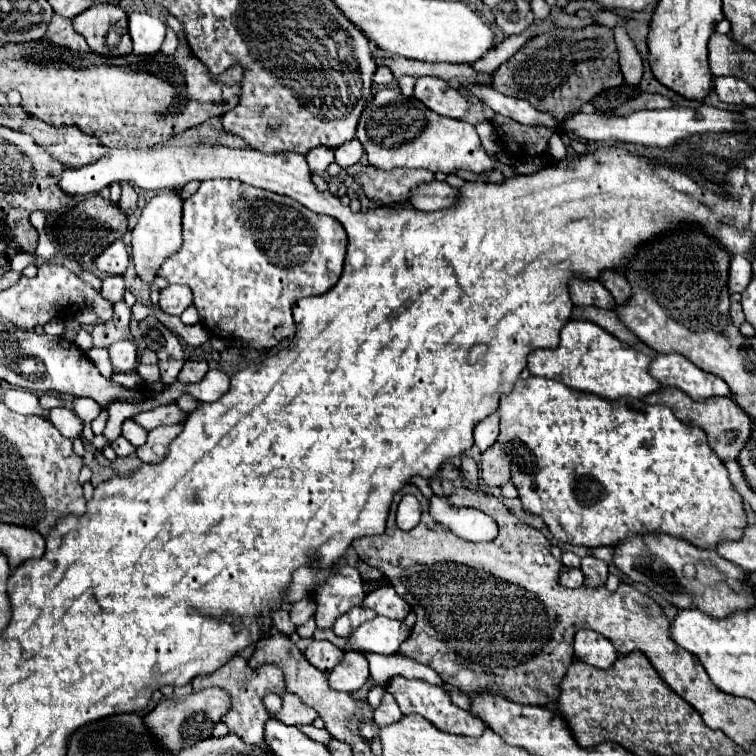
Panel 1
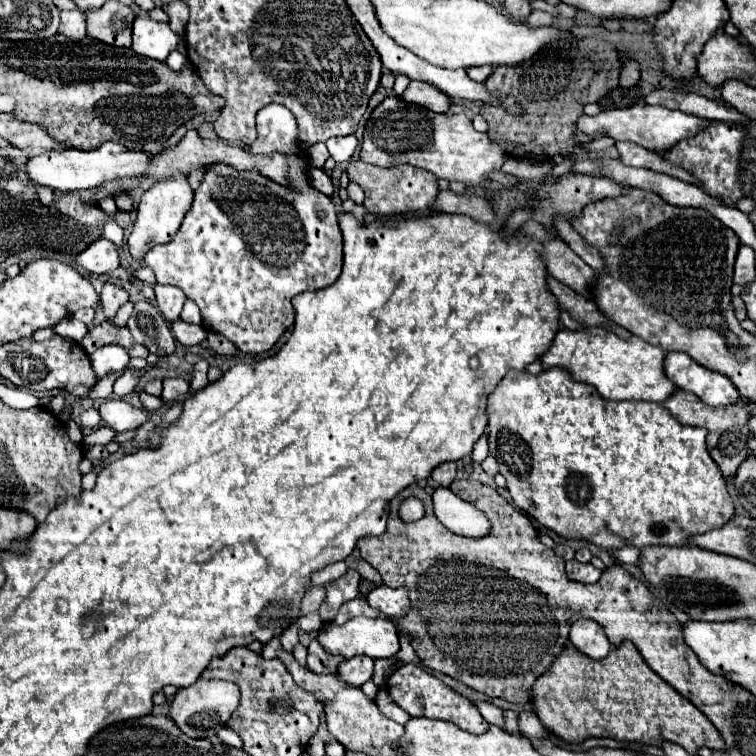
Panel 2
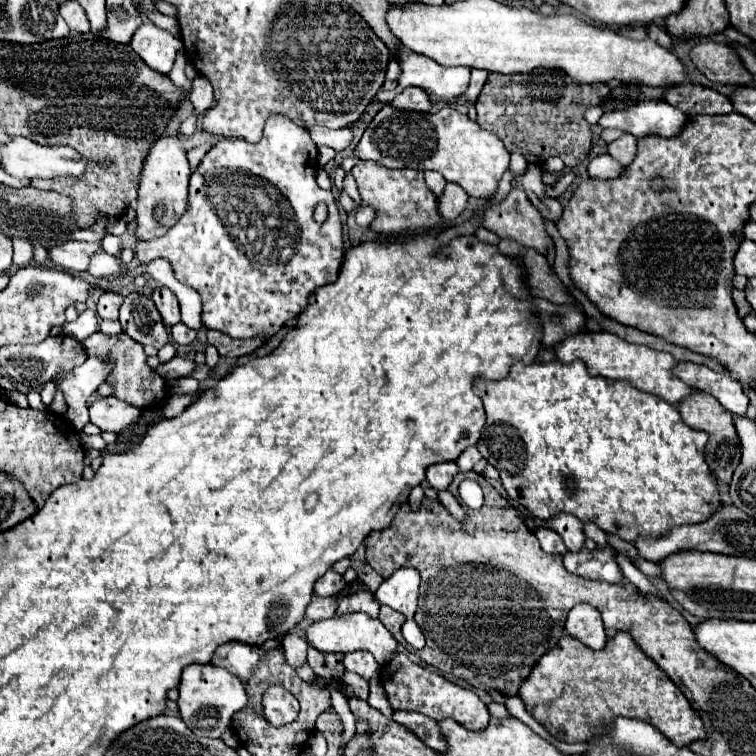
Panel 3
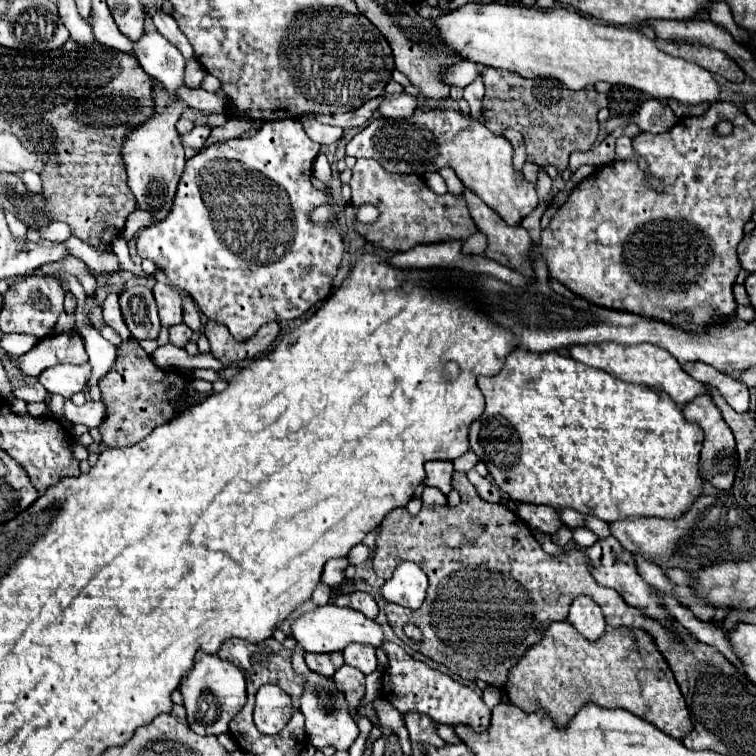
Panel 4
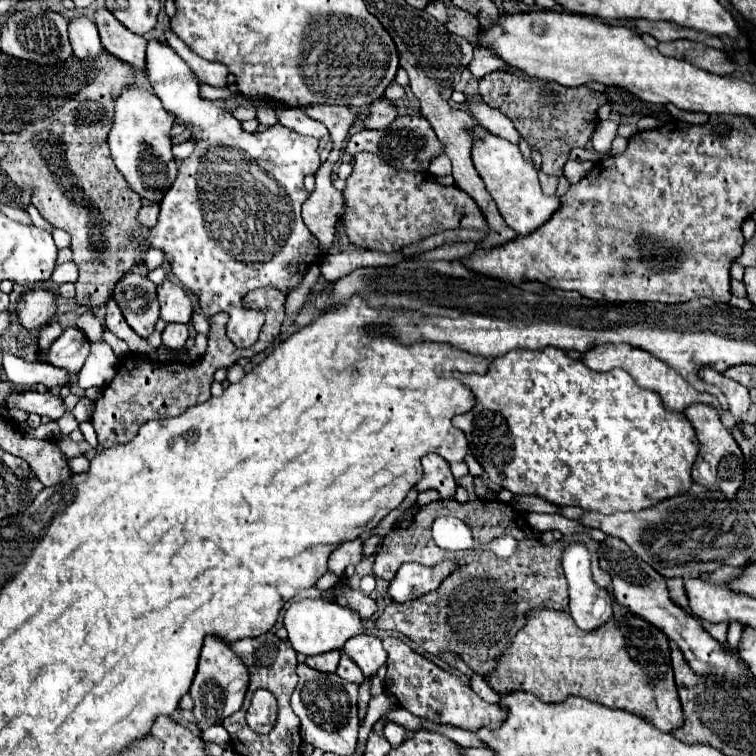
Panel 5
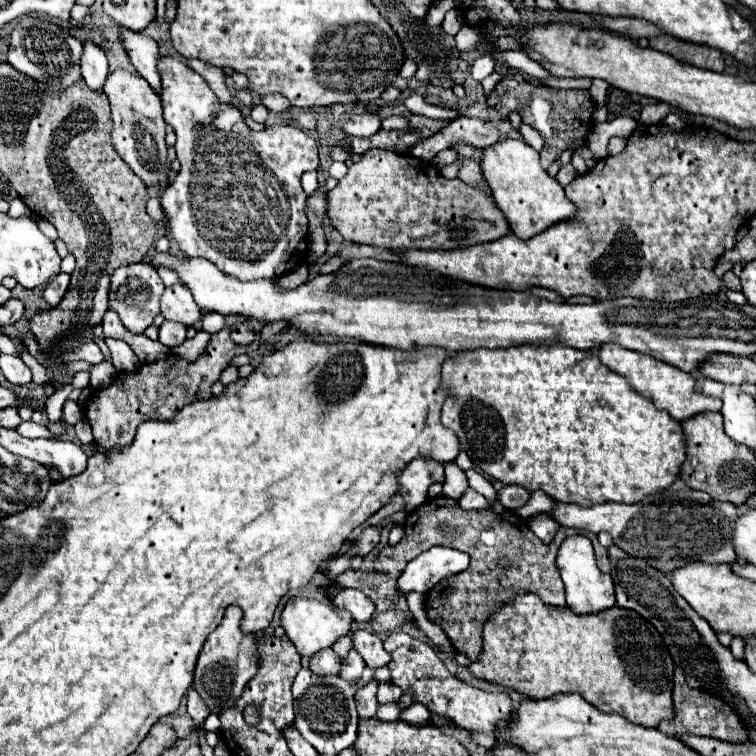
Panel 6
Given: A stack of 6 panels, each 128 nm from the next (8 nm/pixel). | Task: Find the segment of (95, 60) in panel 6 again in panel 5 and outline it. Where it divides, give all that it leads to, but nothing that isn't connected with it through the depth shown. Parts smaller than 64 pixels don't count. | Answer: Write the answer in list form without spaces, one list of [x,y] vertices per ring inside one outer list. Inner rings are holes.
[[[86,16],[70,20],[68,30],[70,30],[70,42],[74,48],[74,54],[80,60],[94,60],[100,52],[104,52],[96,24]]]

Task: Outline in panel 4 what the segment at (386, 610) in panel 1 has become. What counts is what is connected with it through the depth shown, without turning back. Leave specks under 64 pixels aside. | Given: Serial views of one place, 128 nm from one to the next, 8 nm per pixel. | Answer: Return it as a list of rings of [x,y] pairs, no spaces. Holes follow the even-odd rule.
[[[402,562],[396,568],[394,576],[382,586],[382,596],[388,602],[406,608],[420,608],[426,592],[428,592],[428,578],[412,562]]]

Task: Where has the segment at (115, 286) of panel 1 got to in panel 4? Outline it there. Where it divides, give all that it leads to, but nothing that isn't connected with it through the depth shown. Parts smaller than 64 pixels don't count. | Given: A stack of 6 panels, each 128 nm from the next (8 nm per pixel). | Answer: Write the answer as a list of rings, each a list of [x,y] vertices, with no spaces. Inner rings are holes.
[[[108,294],[108,298],[104,300],[104,306],[102,306],[102,314],[104,314],[104,322],[110,328],[114,328],[122,336],[122,340],[132,340],[132,334],[128,332],[128,326],[124,324],[116,294]]]

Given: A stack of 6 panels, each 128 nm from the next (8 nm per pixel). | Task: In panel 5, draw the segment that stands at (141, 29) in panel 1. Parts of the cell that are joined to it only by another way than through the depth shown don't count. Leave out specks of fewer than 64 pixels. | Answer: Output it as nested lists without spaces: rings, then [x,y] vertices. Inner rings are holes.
[[[154,40],[148,42],[146,76],[164,108],[190,130],[190,140],[194,142],[194,152],[180,164],[174,184],[162,198],[158,224],[150,230],[146,240],[150,246],[164,250],[166,260],[172,264],[172,272],[200,298],[204,314],[210,316],[222,310],[230,314],[228,338],[232,344],[250,348],[258,340],[264,314],[244,310],[244,294],[262,286],[274,286],[284,292],[296,288],[308,266],[320,254],[316,238],[300,216],[300,206],[308,198],[302,180],[306,174],[314,174],[322,164],[318,156],[318,140],[288,130],[282,124],[274,124],[262,132],[246,132],[232,112],[200,94],[196,74],[166,44]]]

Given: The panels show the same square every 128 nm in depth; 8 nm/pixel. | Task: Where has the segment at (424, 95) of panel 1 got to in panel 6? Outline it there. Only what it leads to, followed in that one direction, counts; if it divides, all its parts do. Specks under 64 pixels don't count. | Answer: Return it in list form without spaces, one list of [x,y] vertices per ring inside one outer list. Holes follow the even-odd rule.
[[[350,114],[342,122],[342,132],[348,136],[372,136],[380,130],[380,118],[376,114]]]

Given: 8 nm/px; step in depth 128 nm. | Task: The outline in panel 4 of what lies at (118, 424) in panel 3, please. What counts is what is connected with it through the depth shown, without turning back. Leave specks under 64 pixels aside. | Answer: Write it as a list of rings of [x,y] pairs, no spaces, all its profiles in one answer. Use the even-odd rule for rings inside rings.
[[[66,400],[62,414],[72,424],[84,424],[88,428],[98,428],[106,416],[106,410],[104,410],[102,402],[88,400],[84,406],[76,406],[72,400]]]

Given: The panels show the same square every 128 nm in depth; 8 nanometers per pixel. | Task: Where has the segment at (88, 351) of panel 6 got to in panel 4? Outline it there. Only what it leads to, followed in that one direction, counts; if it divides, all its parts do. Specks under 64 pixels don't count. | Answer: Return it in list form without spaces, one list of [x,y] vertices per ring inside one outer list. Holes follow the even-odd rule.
[[[70,330],[38,340],[30,352],[24,356],[14,356],[14,360],[26,376],[38,376],[42,370],[56,364],[86,364],[88,356],[84,352],[84,340],[80,340],[80,334]]]

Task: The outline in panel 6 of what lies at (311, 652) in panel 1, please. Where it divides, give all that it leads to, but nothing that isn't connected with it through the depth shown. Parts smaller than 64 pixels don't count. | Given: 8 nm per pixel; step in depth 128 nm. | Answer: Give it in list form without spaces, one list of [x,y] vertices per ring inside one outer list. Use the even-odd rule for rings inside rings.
[[[332,648],[320,650],[318,654],[314,654],[310,658],[310,670],[320,674],[320,676],[338,674],[340,672],[340,658],[338,658],[338,654]]]

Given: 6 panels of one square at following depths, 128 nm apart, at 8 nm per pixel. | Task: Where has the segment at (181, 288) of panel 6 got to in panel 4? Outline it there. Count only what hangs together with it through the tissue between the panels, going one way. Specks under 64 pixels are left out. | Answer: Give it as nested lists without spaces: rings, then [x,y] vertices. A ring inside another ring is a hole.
[[[156,282],[152,292],[154,292],[156,304],[158,304],[162,326],[168,328],[168,326],[180,324],[182,322],[182,296],[180,296],[180,292],[164,282]]]

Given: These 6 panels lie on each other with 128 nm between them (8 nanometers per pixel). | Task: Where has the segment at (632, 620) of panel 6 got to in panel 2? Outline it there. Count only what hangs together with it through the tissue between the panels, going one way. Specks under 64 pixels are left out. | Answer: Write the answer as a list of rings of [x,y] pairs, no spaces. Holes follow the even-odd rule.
[[[624,640],[618,648],[602,660],[592,660],[584,656],[574,646],[566,646],[562,654],[550,664],[550,668],[534,682],[532,690],[532,708],[540,718],[542,726],[558,736],[564,742],[582,742],[586,738],[614,738],[622,742],[642,742],[660,746],[664,740],[680,744],[688,754],[696,754],[700,746],[724,748],[724,742],[718,730],[708,718],[702,716],[696,706],[692,706],[682,694],[678,694],[668,682],[664,682],[640,656],[636,646],[630,640]]]

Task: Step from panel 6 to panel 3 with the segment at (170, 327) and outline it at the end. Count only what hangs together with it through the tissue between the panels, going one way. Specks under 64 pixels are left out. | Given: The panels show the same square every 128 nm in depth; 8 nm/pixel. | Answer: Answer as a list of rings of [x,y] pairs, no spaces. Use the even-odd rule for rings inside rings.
[[[182,322],[174,324],[174,326],[170,328],[170,334],[172,334],[172,340],[174,340],[176,344],[190,344],[190,342],[196,338],[196,330],[188,328],[188,326],[182,324]]]

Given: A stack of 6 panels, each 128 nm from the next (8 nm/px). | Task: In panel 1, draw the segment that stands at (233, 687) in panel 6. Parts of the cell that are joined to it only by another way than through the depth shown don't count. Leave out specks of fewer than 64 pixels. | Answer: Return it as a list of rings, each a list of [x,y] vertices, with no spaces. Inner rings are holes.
[[[206,688],[200,692],[192,692],[188,696],[162,700],[150,714],[144,716],[144,722],[150,728],[150,732],[160,740],[162,748],[176,752],[184,746],[192,746],[204,738],[210,738],[214,726],[220,722],[224,712],[228,712],[228,708],[230,696],[226,692],[222,692],[220,688]]]

